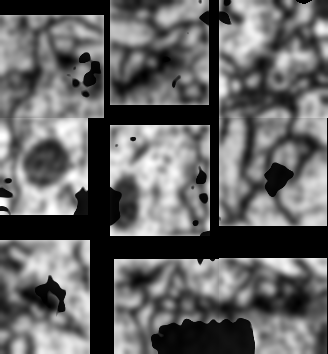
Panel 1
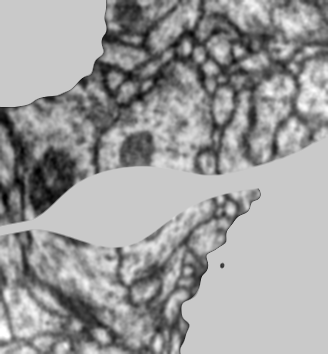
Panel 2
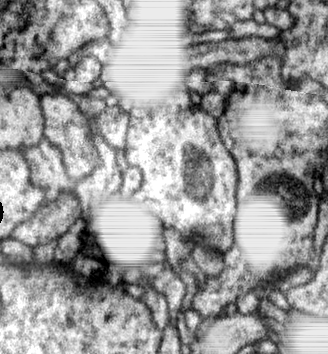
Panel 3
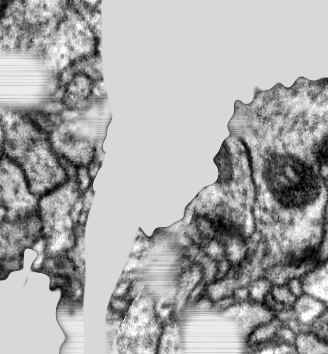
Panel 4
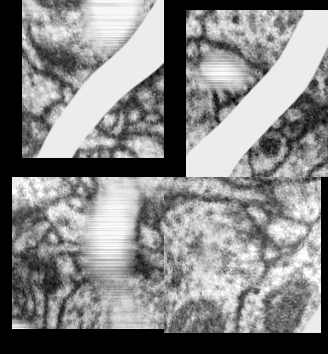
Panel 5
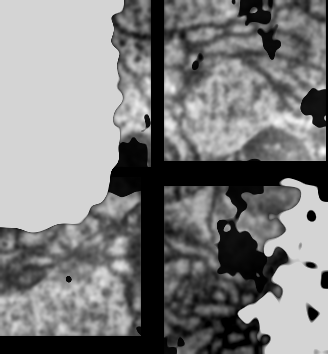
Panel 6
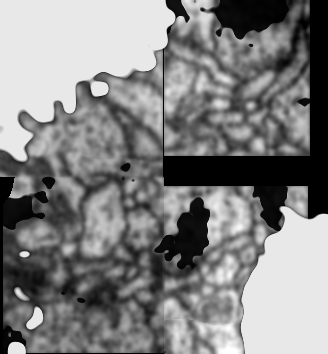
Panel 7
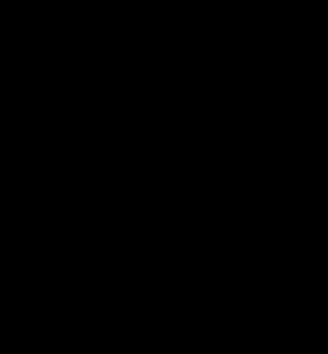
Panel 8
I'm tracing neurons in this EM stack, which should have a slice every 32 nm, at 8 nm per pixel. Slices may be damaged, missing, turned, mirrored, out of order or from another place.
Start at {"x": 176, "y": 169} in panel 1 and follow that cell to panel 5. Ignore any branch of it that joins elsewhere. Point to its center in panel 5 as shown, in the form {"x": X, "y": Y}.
{"x": 290, "y": 317}

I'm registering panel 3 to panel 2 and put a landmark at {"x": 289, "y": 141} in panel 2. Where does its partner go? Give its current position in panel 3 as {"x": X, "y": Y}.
{"x": 47, "y": 160}

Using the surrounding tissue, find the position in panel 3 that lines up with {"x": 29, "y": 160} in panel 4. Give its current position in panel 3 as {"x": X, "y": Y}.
{"x": 69, "y": 147}

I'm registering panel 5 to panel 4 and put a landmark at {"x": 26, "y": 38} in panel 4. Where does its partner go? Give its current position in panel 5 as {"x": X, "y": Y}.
{"x": 285, "y": 23}

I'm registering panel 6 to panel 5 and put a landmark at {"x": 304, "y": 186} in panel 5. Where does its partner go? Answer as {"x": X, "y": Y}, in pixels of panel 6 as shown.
{"x": 139, "y": 40}

